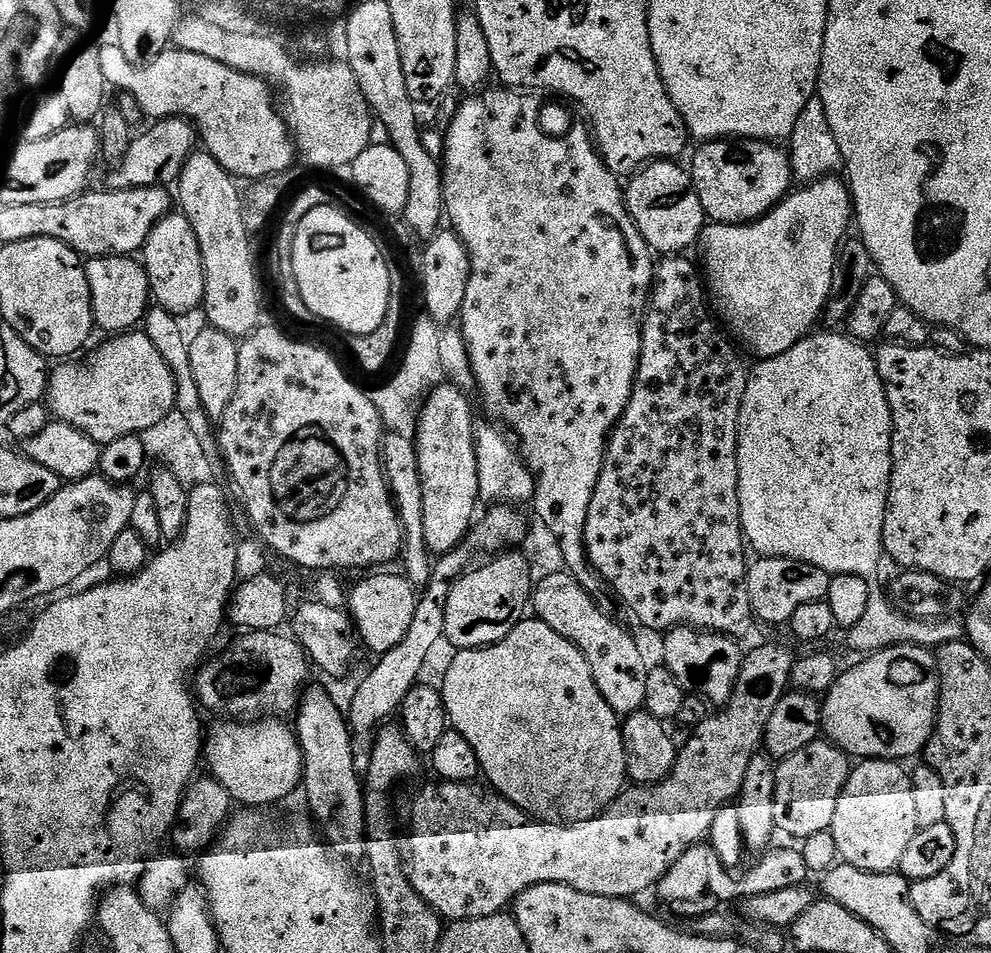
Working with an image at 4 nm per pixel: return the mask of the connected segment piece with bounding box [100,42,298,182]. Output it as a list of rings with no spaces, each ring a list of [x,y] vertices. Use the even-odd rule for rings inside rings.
[[[112,42],[112,44],[106,46],[103,45],[103,47],[100,48],[100,53],[102,54],[102,70],[106,74],[106,82],[109,86],[113,89],[120,88],[119,91],[121,93],[128,93],[136,98],[141,113],[143,113],[144,116],[152,116],[151,119],[153,121],[179,118],[191,122],[206,151],[208,151],[227,172],[232,173],[233,177],[239,178],[241,181],[248,180],[247,182],[255,182],[267,176],[278,174],[279,172],[287,172],[293,167],[292,163],[297,163],[298,153],[296,151],[296,145],[292,143],[292,133],[289,132],[288,127],[284,125],[283,115],[281,115],[277,109],[276,112],[272,109],[272,100],[274,104],[273,89],[256,76],[242,74],[230,66],[222,66],[222,62],[214,62],[214,58],[206,58],[202,54],[190,54],[189,52],[179,50],[169,50],[162,53],[158,58],[154,58],[154,62],[147,64],[145,68],[135,68],[130,62],[126,62],[126,54],[122,54],[119,43]]]

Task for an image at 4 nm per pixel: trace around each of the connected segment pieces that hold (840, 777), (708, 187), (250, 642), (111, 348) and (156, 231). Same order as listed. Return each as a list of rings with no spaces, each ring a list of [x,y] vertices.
[[[821,738],[810,746],[802,746],[798,754],[790,754],[790,758],[779,761],[775,769],[774,822],[777,833],[785,832],[786,835],[793,836],[796,842],[802,842],[814,834],[829,831],[834,822],[838,798],[848,781],[848,753]]]
[[[729,138],[709,140],[697,148],[690,167],[692,186],[713,224],[750,224],[779,204],[793,187],[793,161],[775,143]]]
[[[245,631],[243,634],[237,635],[240,637],[225,652],[218,653],[219,651],[217,651],[211,658],[205,659],[194,676],[194,696],[199,707],[205,713],[207,713],[206,711],[213,712],[216,718],[227,718],[237,722],[260,722],[265,718],[291,717],[306,688],[304,683],[308,680],[310,659],[303,646],[291,635],[280,635],[284,634],[279,631]]]
[[[143,330],[105,340],[85,364],[64,362],[53,367],[46,393],[49,413],[59,423],[77,428],[101,446],[127,436],[140,436],[172,414],[176,406],[174,374]]]
[[[173,211],[152,228],[150,238],[142,249],[142,263],[148,275],[151,299],[165,312],[177,318],[185,318],[203,305],[206,274],[202,250],[198,246],[198,234],[194,234],[194,226],[190,226],[183,212]]]

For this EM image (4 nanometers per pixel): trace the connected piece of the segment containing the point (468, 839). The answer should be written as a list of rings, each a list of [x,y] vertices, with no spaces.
[[[772,644],[766,645],[765,648],[756,648],[752,653],[749,651],[744,658],[744,668],[738,674],[738,682],[734,686],[734,694],[731,700],[717,711],[720,712],[717,716],[716,713],[710,714],[704,721],[691,729],[692,737],[690,742],[686,742],[686,746],[677,751],[676,764],[672,768],[671,774],[660,784],[629,787],[621,792],[620,797],[605,812],[590,818],[586,822],[569,825],[562,823],[549,824],[542,820],[530,818],[527,812],[523,812],[520,808],[515,808],[505,796],[501,796],[495,791],[476,792],[477,785],[475,783],[445,784],[443,782],[435,782],[436,784],[428,784],[425,788],[418,789],[416,797],[412,800],[412,805],[408,808],[408,816],[412,819],[412,829],[409,830],[408,837],[405,840],[403,837],[402,840],[404,869],[410,878],[410,886],[414,886],[414,890],[418,890],[418,894],[422,894],[424,901],[448,922],[499,916],[507,909],[504,908],[507,904],[509,907],[523,892],[539,884],[565,884],[582,894],[594,894],[595,896],[640,898],[636,896],[642,895],[647,888],[652,890],[657,887],[663,876],[682,858],[688,848],[707,841],[710,834],[710,826],[714,826],[714,818],[718,814],[718,810],[729,807],[739,797],[742,790],[742,782],[746,778],[746,766],[750,766],[752,759],[761,751],[764,742],[764,731],[770,722],[770,714],[774,714],[774,706],[789,691],[793,659],[793,653],[788,653],[784,648],[775,648]]]

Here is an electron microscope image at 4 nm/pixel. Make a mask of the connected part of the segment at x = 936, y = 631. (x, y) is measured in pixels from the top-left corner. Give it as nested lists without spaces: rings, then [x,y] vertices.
[[[872,568],[872,572],[864,572],[859,577],[869,587],[870,599],[866,605],[865,616],[846,634],[849,646],[860,652],[859,654],[871,655],[904,644],[914,644],[932,650],[965,639],[966,626],[963,621],[944,620],[945,618],[921,620],[898,609],[889,597],[886,598],[882,568]]]

